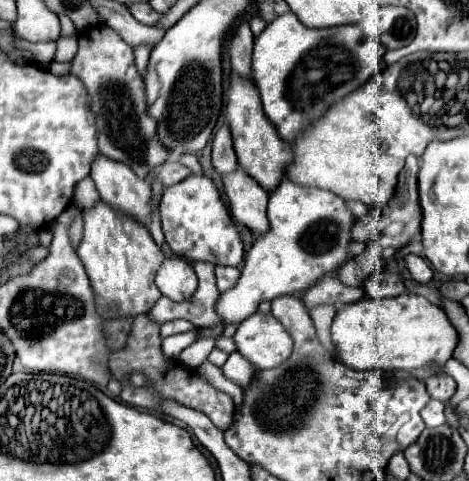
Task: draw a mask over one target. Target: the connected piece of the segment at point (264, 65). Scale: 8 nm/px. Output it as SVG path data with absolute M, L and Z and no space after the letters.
M287 12L269 22L255 38L251 78L259 88L265 116L277 126L283 140L293 142L325 108L377 74L383 68L383 54L385 48L365 36L357 24L313 30L303 26L293 12Z

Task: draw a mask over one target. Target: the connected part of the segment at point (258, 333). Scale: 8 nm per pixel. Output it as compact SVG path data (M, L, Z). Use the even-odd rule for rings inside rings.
M255 312L237 326L233 334L237 352L259 370L275 368L291 356L291 336L273 314Z

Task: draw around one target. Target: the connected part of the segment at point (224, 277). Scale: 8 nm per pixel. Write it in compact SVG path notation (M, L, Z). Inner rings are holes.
M215 266L215 278L217 278L217 288L221 292L229 290L231 286L235 286L235 282L239 280L239 268L229 268L229 266Z

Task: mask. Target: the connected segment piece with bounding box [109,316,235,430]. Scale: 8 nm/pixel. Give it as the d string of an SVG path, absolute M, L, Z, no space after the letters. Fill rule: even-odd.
M135 316L133 318L133 326L131 326L131 332L127 336L127 342L125 342L125 346L121 350L111 352L109 366L111 366L115 376L123 376L123 374L127 374L131 370L131 372L143 372L149 378L151 384L149 384L147 390L123 384L121 400L127 402L129 406L157 410L161 398L171 398L171 400L175 400L175 402L179 402L179 404L183 404L187 408L195 408L195 410L207 414L211 418L211 422L221 430L227 430L231 426L231 422L233 422L235 404L233 404L231 396L227 396L225 392L219 392L213 386L209 386L195 370L189 370L189 368L181 366L179 362L171 362L171 360L163 358L159 324L149 322L147 316Z

